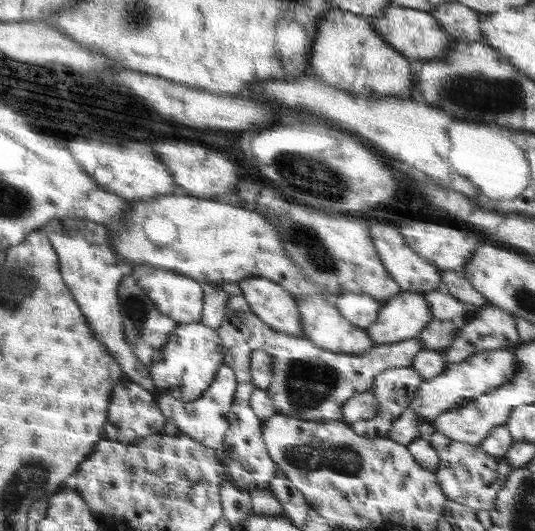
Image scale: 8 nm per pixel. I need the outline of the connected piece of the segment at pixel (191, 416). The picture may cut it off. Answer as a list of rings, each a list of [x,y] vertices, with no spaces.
[[[223,365],[216,374],[216,379],[212,385],[200,398],[193,402],[180,402],[167,395],[156,395],[156,400],[164,418],[174,419],[174,423],[180,430],[180,433],[190,436],[193,440],[200,442],[211,449],[220,448],[228,431],[228,414],[232,407],[235,393],[237,390],[237,381],[234,372]]]

